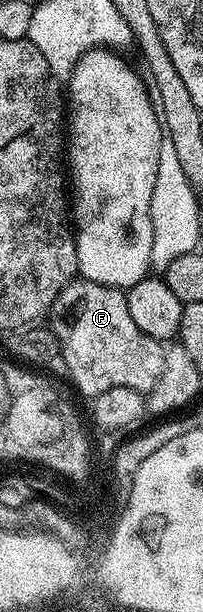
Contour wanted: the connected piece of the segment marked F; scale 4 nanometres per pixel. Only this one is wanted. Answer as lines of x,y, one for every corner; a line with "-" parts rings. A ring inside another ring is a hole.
83,279
71,281
52,305
50,328
60,341
62,355
66,355
68,377
85,393
85,398
97,397
102,391
110,391
110,387
134,387
134,391
147,395
162,376
165,346
138,331
121,290

